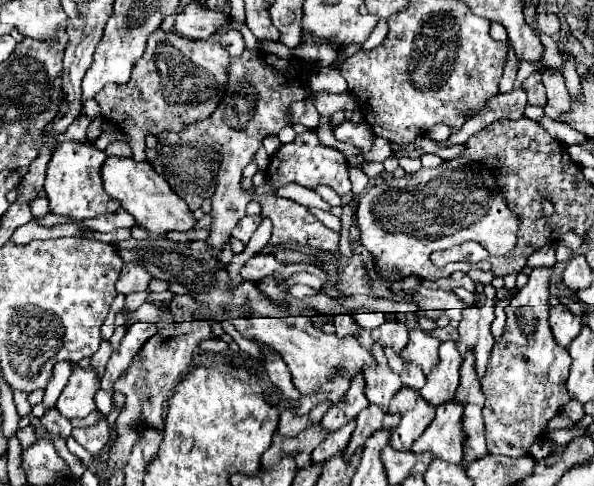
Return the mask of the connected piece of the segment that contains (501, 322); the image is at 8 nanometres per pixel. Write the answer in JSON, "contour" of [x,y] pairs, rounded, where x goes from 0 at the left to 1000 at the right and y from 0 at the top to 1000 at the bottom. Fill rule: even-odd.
{"contour":[[[857,607],[843,619],[837,619],[833,630],[833,656],[827,669],[827,683],[832,691],[832,698],[837,700],[845,691],[848,683],[848,671],[852,663],[852,648],[848,642],[848,634],[859,626],[862,609]]]}

